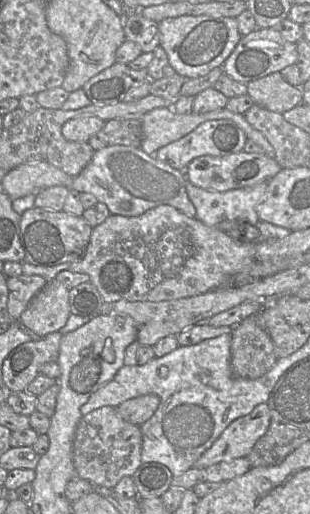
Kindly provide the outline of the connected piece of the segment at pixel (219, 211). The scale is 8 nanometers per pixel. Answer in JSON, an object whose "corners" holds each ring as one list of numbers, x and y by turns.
{"corners":[[186,182,186,192,196,209,195,218,226,231,242,223,256,226,256,206,263,200,268,182,227,191,210,191]]}

